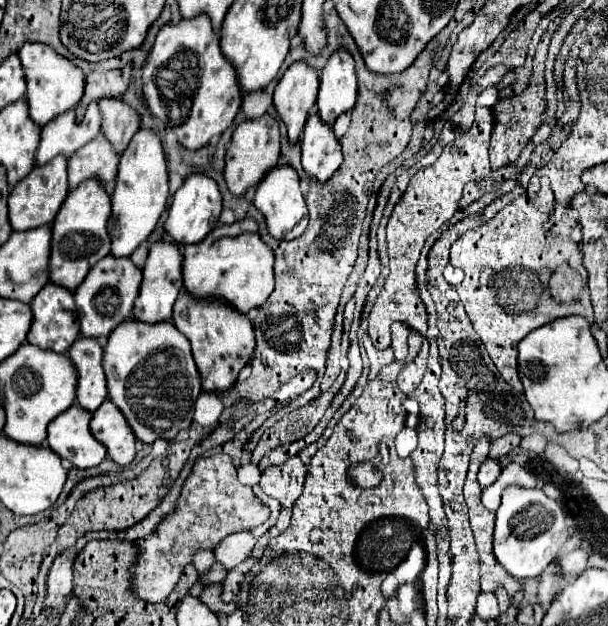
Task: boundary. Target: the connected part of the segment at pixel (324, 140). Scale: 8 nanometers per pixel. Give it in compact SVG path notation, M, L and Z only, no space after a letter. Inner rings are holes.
M319 113L311 115L305 123L301 137L301 163L303 169L319 181L327 181L343 163L341 143L333 129L319 119Z

